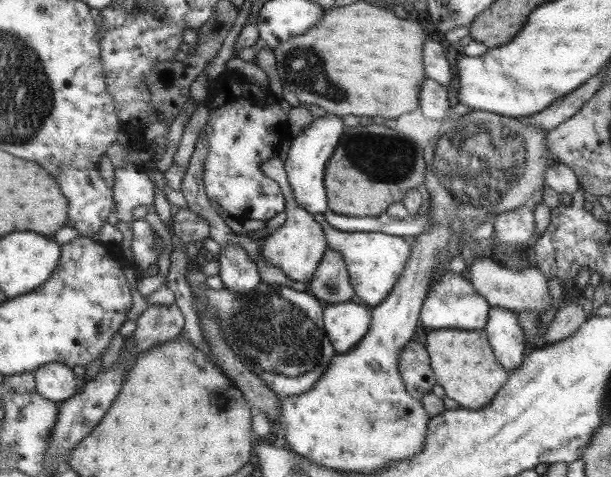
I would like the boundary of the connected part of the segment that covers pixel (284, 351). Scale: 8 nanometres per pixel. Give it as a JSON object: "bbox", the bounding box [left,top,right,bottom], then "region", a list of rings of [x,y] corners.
{"bbox":[184,262,335,398],"region":[[[187,262],[184,279],[192,294],[204,302],[206,310],[216,316],[218,330],[233,355],[255,373],[265,387],[279,398],[305,394],[330,365],[335,356],[334,347],[321,326],[321,304],[309,292],[293,292],[281,285],[260,283],[253,293],[236,297],[225,287],[218,290],[205,285],[206,275],[192,262]]]}

